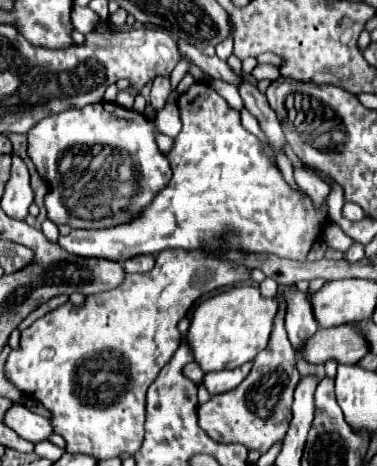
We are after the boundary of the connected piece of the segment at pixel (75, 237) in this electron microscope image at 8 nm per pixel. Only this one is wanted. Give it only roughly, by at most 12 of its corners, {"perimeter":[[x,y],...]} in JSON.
{"perimeter":[[205,82],[173,178],[63,250],[123,262],[215,240],[305,260],[331,222]]}

